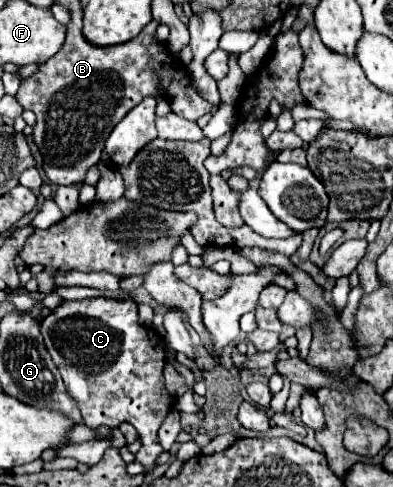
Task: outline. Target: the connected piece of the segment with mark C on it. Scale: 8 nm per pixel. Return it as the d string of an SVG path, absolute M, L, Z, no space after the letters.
M86 298L80 302L64 302L50 316L42 320L44 344L58 366L68 394L78 402L84 424L88 428L118 428L122 422L132 424L142 440L136 460L154 470L156 458L162 452L158 444L158 428L172 410L172 398L164 388L162 368L166 364L166 352L158 352L158 342L150 342L150 330L138 324L138 304L134 300L106 300L106 298Z

